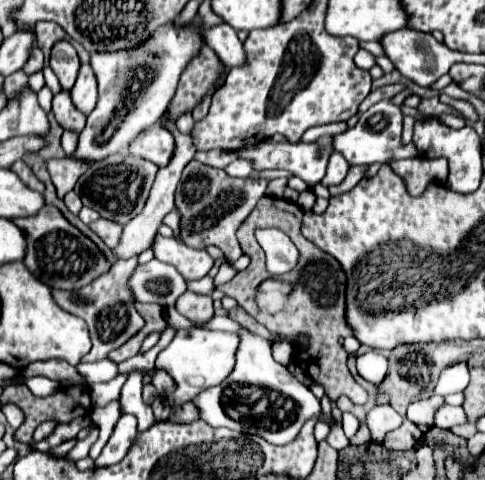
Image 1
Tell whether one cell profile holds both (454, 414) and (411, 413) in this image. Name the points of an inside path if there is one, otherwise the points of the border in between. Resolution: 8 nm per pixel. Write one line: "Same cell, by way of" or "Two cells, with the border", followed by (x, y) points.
Two cells, with the border (432, 427), (433, 421), (435, 420), (435, 410), (439, 407), (442, 407), (445, 404), (444, 397)

